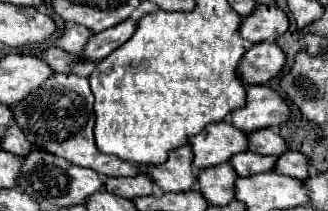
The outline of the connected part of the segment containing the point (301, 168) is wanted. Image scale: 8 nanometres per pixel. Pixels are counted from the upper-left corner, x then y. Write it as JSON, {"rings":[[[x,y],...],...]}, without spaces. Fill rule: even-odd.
{"rings":[[[291,150],[291,152],[285,152],[285,156],[279,156],[275,170],[285,176],[297,176],[297,178],[305,180],[305,178],[309,178],[309,168],[311,168],[309,156],[301,154],[297,150],[295,152]]]}

